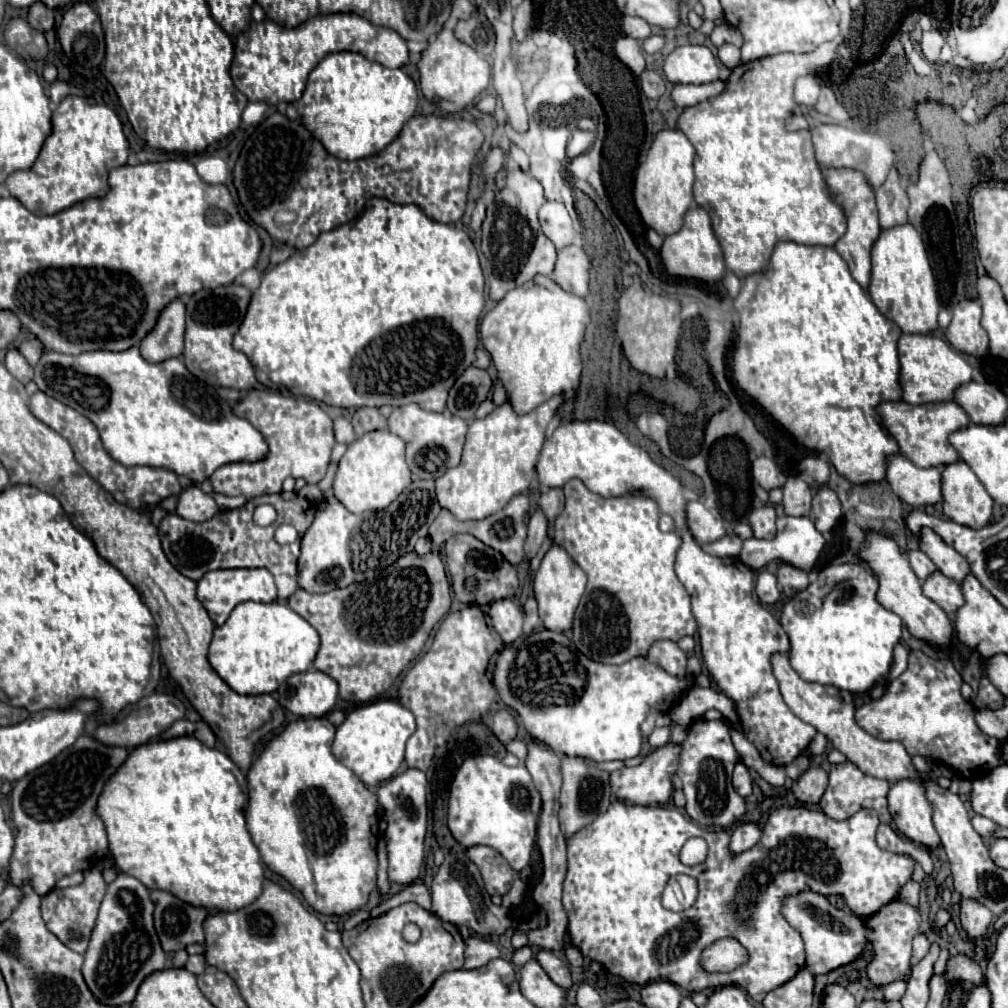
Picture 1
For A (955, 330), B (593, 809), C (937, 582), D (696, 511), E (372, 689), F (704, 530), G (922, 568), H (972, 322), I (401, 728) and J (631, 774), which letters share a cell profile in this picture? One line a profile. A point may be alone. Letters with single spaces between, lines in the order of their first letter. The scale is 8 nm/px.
A H
B
C
D F
E
G
I
J

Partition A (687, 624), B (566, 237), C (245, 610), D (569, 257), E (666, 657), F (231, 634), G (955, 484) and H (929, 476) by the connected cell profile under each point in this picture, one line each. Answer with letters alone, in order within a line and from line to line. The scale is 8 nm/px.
A
B
C F
D
E
G
H

